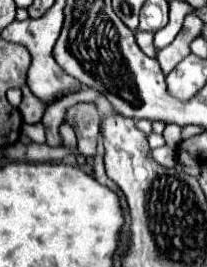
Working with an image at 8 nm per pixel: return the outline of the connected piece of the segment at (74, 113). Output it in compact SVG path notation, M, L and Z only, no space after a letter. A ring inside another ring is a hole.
M79 103L71 107L65 115L65 121L77 133L77 151L87 159L97 155L97 141L99 141L99 113L93 103Z

